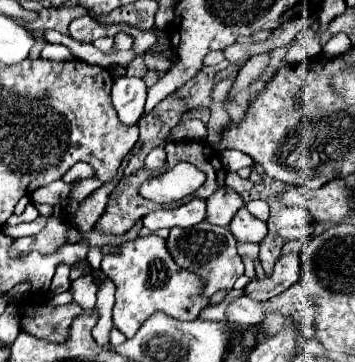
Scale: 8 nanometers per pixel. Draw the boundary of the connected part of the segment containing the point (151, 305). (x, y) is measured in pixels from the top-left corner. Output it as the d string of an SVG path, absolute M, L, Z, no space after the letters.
M148 234L118 244L116 252L102 256L101 269L116 284L112 320L126 338L132 338L156 310L162 310L176 320L196 320L200 310L208 306L208 300L200 296L202 280L174 264L166 250L166 240L160 236Z

